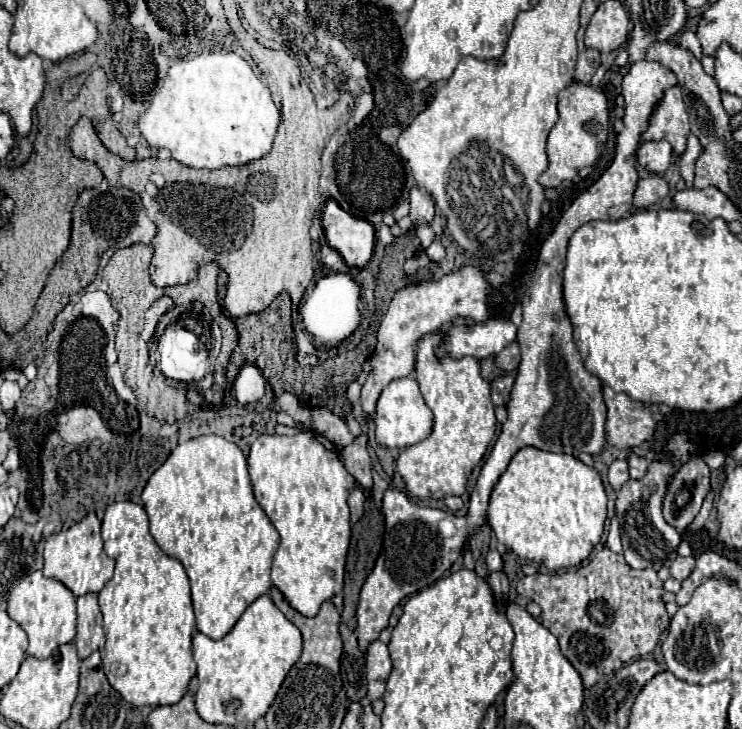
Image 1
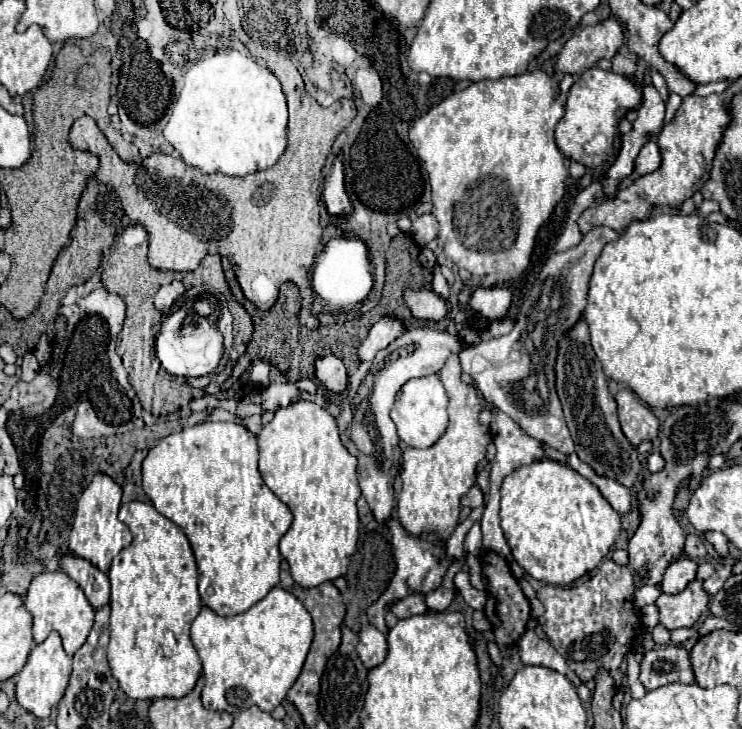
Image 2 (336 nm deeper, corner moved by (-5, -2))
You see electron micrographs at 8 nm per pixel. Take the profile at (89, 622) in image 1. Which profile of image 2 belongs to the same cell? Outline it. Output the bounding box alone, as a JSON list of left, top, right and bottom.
[61,554,109,610]

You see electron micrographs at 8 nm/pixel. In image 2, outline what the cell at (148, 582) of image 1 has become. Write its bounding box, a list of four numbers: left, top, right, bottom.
[107,502,201,700]

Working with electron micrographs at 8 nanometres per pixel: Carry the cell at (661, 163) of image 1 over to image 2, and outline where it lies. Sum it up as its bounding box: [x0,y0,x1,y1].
[635,140,661,176]

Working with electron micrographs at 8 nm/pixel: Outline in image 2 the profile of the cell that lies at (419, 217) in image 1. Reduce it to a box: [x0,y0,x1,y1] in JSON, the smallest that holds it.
[411,214,439,246]

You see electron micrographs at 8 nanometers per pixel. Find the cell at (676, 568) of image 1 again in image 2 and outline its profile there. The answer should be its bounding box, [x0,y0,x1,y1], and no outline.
[661,558,697,594]

